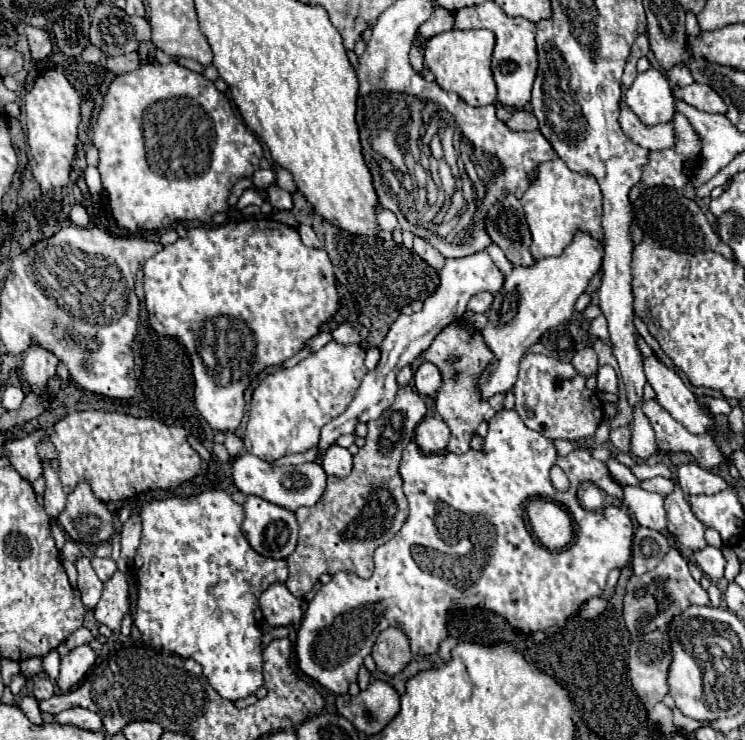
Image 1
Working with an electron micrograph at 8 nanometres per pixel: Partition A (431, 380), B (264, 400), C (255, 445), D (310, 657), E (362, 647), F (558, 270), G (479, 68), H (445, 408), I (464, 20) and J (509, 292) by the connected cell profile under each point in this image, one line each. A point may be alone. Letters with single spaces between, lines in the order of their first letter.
A
B C
D E
F J
G
H
I

